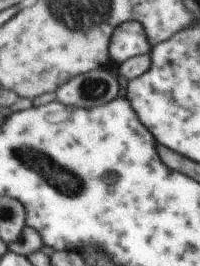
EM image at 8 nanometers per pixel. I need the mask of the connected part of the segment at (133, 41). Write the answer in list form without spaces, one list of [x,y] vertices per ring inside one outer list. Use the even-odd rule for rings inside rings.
[[[136,21],[120,23],[115,28],[114,34],[108,43],[109,62],[120,65],[124,60],[130,59],[140,53],[148,53],[148,37],[144,35],[143,25],[138,25]]]

